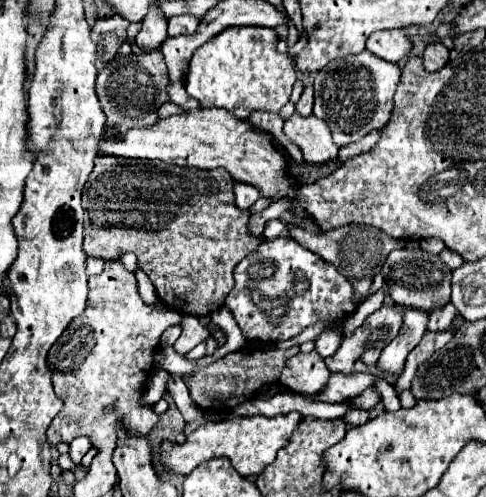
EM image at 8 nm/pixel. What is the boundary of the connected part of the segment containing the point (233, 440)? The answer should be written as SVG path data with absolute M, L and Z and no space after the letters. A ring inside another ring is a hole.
M298 412L290 414L278 414L278 416L236 416L222 422L208 422L206 426L200 426L196 432L188 434L184 444L162 440L160 448L160 464L168 474L186 476L190 474L198 464L226 456L234 464L236 472L242 476L260 474L268 464L274 462L276 452L284 448L290 440L290 436L298 430L302 422L302 416Z

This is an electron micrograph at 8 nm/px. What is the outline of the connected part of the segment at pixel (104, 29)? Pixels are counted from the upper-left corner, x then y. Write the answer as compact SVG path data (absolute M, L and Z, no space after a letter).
M117 15L113 18L103 18L97 20L94 26L94 34L99 35L99 33L104 34L108 32L114 32L119 28L127 29L130 22L125 18L122 18L120 15Z

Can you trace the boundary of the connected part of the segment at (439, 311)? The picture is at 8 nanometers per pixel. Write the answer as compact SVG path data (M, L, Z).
M452 302L440 306L440 308L434 308L430 312L430 320L428 320L428 330L448 330L450 328L450 322L454 320L456 316L456 308Z

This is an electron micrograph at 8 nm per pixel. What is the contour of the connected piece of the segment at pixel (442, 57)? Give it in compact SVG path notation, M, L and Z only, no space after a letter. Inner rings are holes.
M428 44L424 50L426 70L438 70L450 60L450 50L444 44Z

